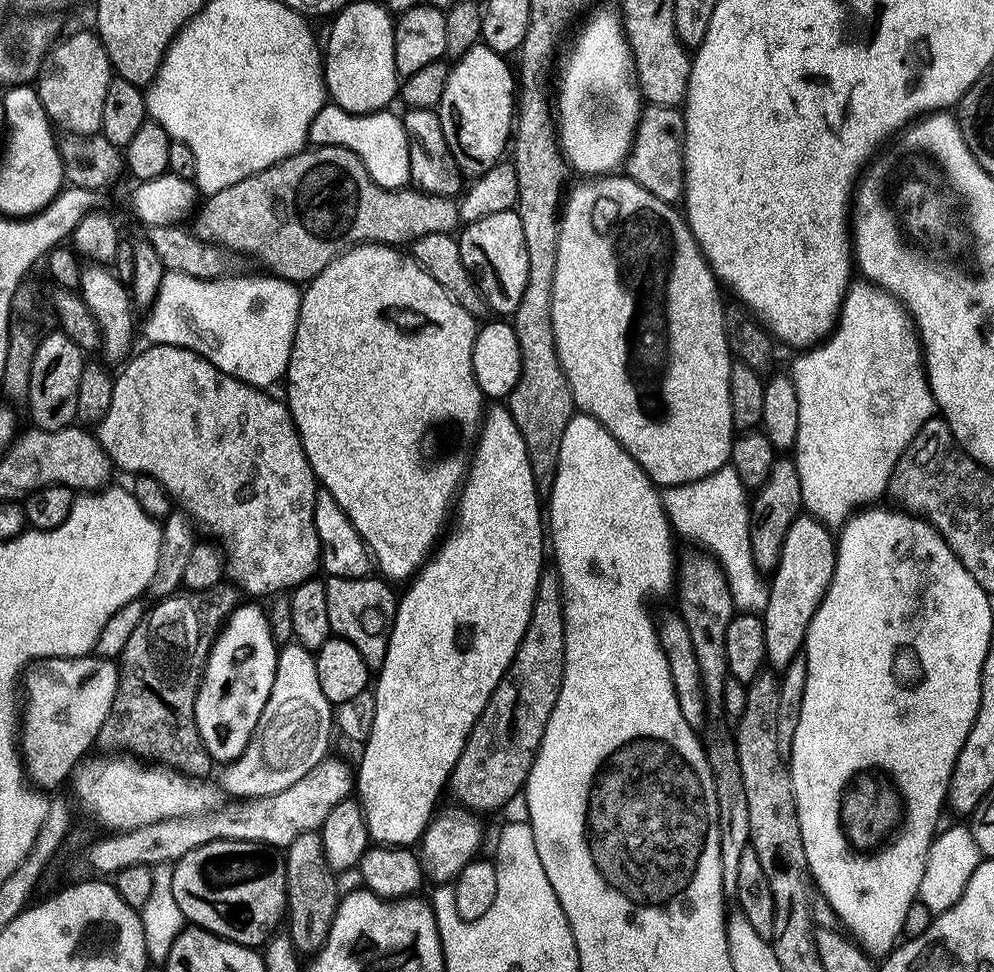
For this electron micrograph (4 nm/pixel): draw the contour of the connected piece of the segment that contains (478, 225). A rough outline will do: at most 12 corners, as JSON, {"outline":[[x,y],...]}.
{"outline":[[515,210],[465,223],[458,239],[489,309],[511,317],[530,274]]}

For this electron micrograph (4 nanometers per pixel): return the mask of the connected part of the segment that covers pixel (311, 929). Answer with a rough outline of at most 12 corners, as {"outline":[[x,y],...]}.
{"outline":[[316,832],[286,850],[286,935],[297,953],[326,942],[337,877]]}

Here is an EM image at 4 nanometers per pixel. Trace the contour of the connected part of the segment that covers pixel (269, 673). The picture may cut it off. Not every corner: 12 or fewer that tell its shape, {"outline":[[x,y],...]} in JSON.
{"outline":[[259,603],[224,621],[196,691],[220,766],[244,753],[274,686]]}

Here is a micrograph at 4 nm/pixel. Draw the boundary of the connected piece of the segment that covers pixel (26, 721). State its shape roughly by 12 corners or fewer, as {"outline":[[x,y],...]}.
{"outline":[[95,654],[23,673],[18,747],[37,789],[93,751],[119,681]]}

